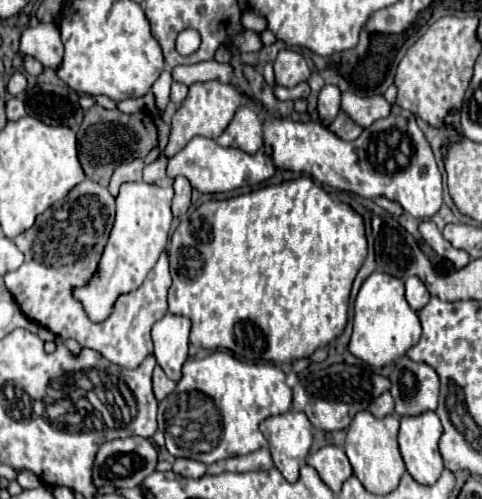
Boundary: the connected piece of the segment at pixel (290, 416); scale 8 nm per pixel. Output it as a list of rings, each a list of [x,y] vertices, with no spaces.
[[[293,410],[279,416],[269,416],[261,424],[261,432],[269,440],[275,468],[287,482],[295,482],[299,478],[299,466],[307,458],[313,442],[307,416]]]

